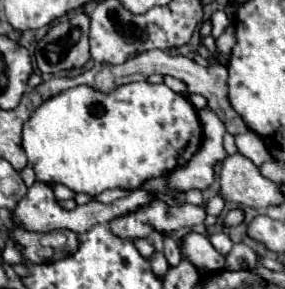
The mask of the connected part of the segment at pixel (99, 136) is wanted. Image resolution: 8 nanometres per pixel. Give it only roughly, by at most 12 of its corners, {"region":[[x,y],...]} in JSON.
{"region":[[147,81],[71,87],[35,109],[37,181],[137,189],[203,143],[197,111]]}

